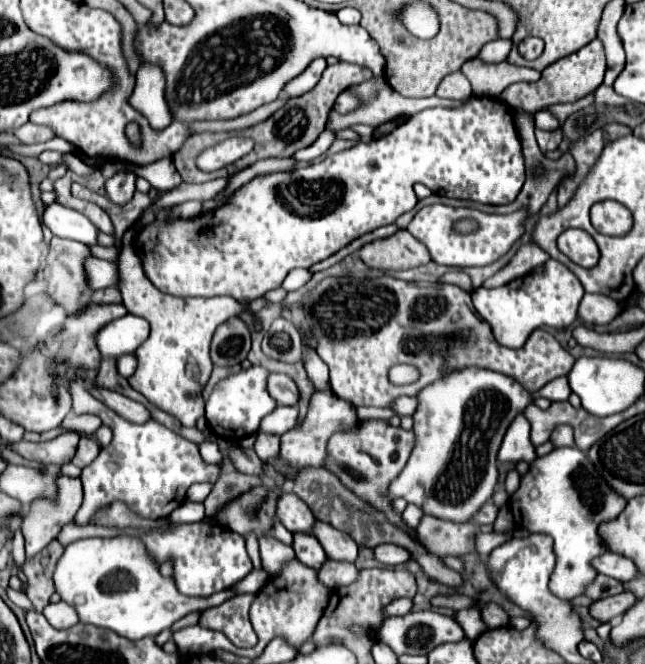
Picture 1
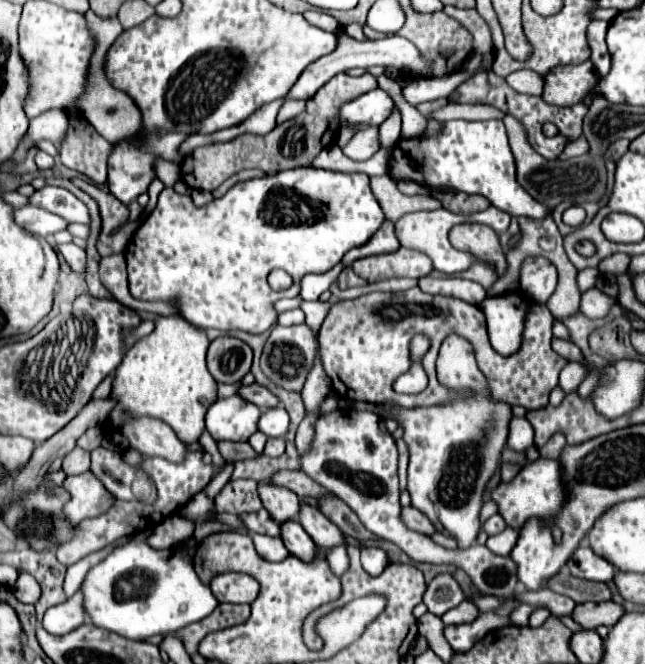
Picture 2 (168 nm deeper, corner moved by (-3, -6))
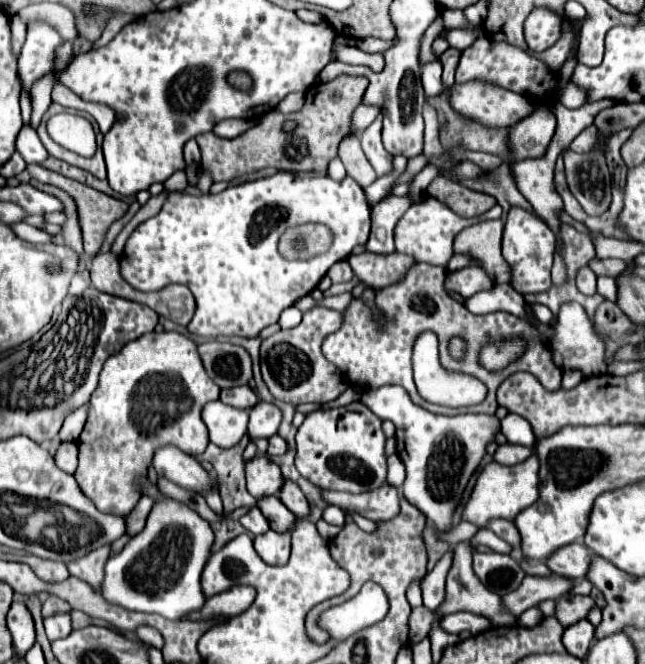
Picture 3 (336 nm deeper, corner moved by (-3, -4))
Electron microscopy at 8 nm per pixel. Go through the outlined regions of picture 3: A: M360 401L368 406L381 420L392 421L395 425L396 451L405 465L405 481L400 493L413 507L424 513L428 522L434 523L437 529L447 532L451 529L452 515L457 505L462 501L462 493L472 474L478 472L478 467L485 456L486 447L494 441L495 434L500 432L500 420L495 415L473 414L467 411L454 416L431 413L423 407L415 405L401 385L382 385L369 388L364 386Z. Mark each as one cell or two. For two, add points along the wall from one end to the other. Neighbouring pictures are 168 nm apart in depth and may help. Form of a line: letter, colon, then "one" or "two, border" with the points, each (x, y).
A: one

